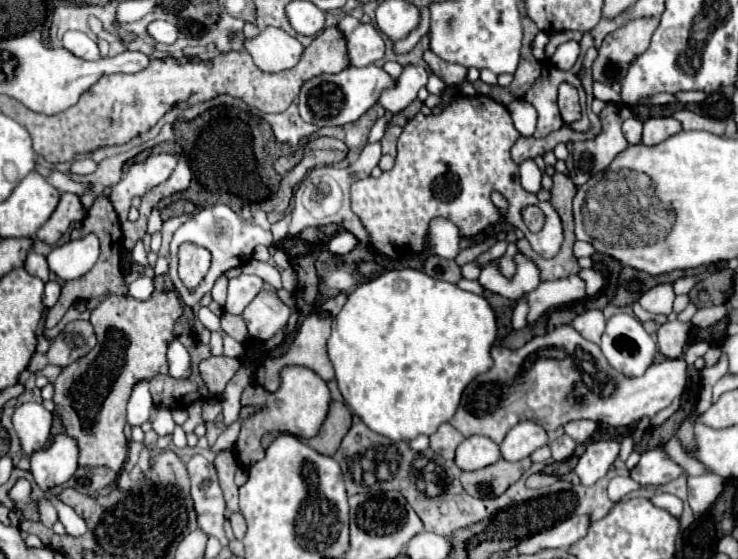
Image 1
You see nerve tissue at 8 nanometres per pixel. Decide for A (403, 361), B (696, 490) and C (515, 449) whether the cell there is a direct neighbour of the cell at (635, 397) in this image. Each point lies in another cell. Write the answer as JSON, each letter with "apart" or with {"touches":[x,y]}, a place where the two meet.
{"A":{"touches":[471,381]},"B":"apart","C":{"touches":[522,421]}}

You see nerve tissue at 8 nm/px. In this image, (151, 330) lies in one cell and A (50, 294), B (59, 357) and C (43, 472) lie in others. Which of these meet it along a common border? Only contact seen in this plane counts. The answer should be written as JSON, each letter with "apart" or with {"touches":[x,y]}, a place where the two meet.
{"A":{"touches":[58,297]},"B":{"touches":[89,350]},"C":{"touches":[77,446]}}

